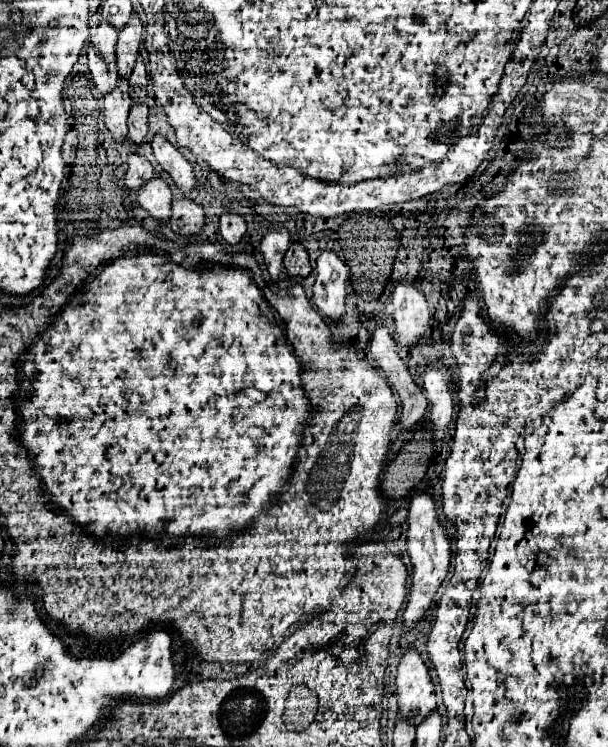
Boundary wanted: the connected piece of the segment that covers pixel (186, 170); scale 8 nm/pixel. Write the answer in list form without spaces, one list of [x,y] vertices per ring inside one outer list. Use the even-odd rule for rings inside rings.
[[[155,134],[151,146],[153,146],[155,160],[161,164],[161,168],[165,172],[169,172],[169,176],[173,178],[173,182],[183,192],[191,190],[195,186],[195,174],[193,174],[191,164],[185,160],[185,156],[179,154],[179,150],[167,138],[163,138],[161,134]]]

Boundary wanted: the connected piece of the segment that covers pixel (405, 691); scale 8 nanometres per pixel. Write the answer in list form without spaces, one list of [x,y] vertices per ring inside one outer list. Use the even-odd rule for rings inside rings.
[[[413,646],[403,654],[397,666],[397,702],[401,716],[413,720],[415,724],[437,708],[429,668]]]

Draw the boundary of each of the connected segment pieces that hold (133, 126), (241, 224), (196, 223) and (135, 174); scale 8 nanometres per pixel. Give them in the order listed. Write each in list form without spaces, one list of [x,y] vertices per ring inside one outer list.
[[[143,102],[131,104],[129,110],[129,138],[135,144],[141,144],[147,134],[147,106]]]
[[[231,212],[231,214],[223,214],[219,218],[219,232],[225,238],[225,242],[229,242],[229,244],[237,244],[241,240],[241,236],[245,234],[245,230],[247,230],[247,222],[241,214]]]
[[[185,198],[173,200],[171,210],[173,210],[173,216],[169,218],[169,226],[177,234],[183,234],[183,236],[197,234],[205,224],[203,206],[195,204],[193,200],[185,200]]]
[[[129,154],[127,156],[127,174],[125,174],[125,184],[127,188],[137,190],[145,180],[149,180],[153,176],[153,166],[149,164],[149,160],[141,154]]]

